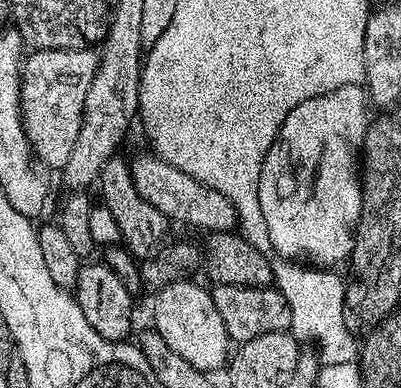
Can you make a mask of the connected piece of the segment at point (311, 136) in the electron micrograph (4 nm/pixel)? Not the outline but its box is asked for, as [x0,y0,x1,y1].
[258,85,370,264]

